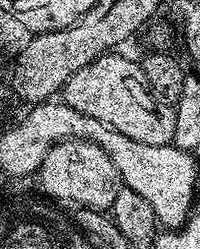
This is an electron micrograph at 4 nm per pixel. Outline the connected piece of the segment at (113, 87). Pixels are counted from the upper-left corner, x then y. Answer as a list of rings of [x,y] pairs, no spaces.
[[[116,51],[97,56],[95,62],[83,66],[65,83],[63,103],[87,118],[96,118],[111,130],[127,134],[135,142],[147,142],[147,146],[163,146],[173,143],[175,134],[175,108],[160,100],[151,90],[140,63],[129,56],[117,56]]]

